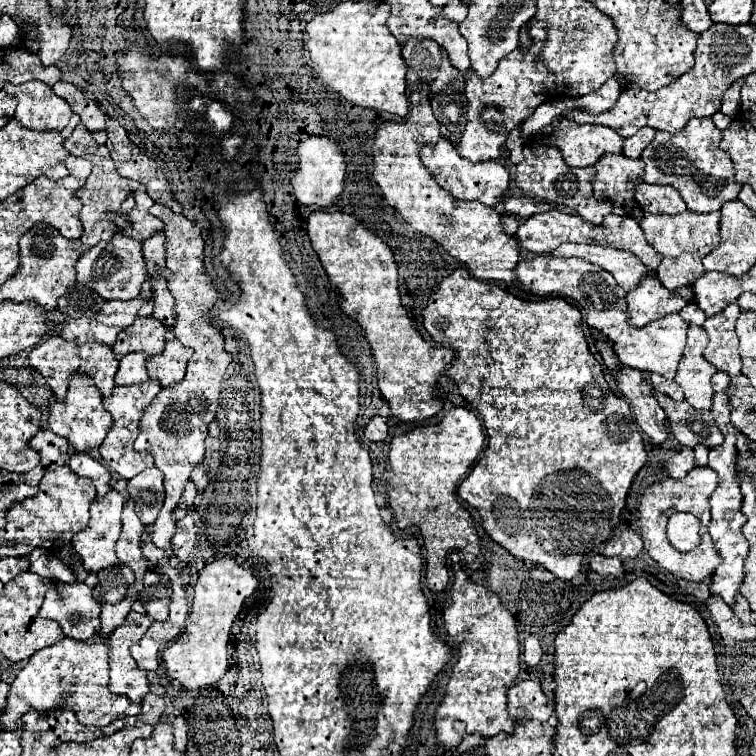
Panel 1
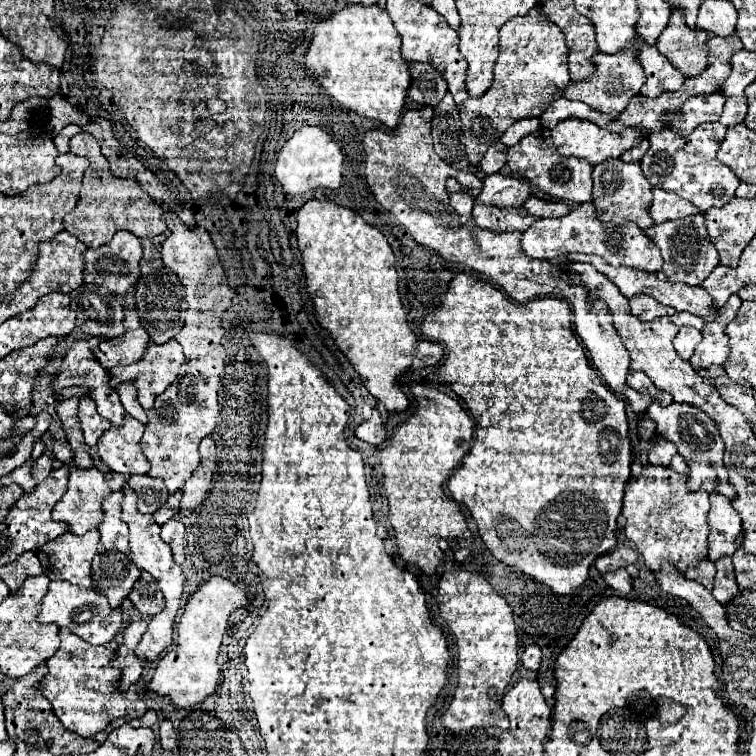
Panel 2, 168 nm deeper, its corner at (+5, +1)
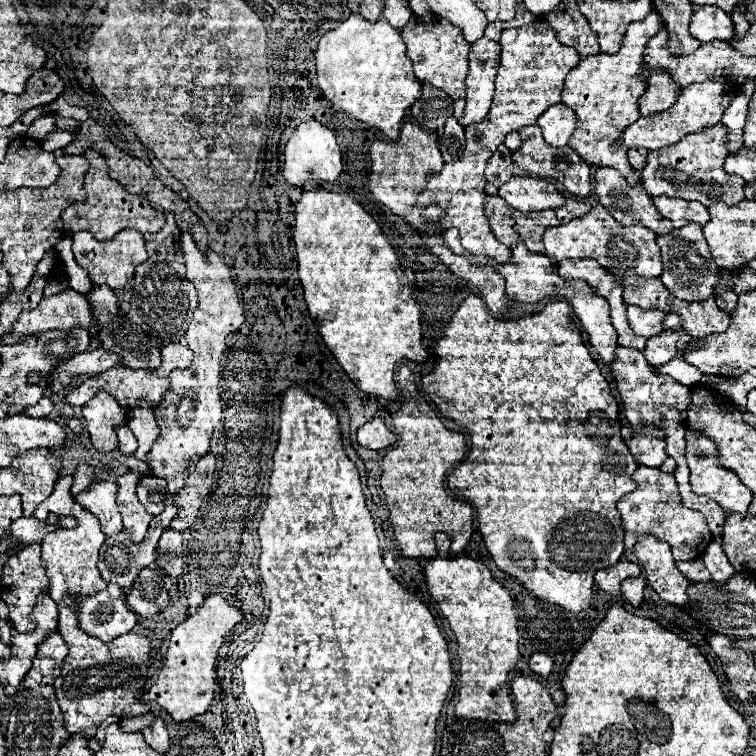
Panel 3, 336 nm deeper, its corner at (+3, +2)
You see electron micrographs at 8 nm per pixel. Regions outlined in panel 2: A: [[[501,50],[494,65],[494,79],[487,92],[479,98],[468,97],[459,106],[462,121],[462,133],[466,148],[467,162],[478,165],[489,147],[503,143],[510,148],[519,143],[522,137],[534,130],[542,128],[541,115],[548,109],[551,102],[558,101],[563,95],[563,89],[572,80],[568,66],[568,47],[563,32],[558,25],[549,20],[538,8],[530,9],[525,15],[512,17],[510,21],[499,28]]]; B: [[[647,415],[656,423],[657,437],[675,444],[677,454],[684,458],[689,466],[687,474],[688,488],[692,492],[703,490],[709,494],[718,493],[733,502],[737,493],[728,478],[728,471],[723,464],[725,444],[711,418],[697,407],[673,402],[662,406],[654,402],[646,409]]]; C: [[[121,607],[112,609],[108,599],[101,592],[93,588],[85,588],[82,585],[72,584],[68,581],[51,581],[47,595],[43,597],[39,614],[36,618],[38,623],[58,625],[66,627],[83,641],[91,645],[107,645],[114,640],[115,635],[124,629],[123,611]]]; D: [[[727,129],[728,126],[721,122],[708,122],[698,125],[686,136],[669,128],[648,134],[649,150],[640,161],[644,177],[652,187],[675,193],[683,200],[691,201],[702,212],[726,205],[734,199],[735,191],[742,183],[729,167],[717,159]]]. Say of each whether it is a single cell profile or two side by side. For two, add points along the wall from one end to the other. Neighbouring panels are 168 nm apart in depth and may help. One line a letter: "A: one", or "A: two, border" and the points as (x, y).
A: two, border (539, 118), (520, 118), (500, 137), (500, 141)
B: one
C: one
D: one

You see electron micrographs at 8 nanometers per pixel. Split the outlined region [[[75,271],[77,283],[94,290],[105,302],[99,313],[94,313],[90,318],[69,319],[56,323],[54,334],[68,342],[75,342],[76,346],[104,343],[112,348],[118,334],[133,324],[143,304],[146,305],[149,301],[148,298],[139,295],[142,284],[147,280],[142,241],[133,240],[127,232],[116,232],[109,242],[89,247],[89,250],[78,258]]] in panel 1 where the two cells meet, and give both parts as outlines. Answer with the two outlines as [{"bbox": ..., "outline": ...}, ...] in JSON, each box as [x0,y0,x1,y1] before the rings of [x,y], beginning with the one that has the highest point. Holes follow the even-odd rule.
[{"bbox":[75,232,147,301],"outline":[[[116,232],[109,242],[89,247],[89,250],[78,258],[75,271],[77,283],[94,290],[103,300],[128,301],[137,298],[142,284],[147,280],[142,241],[133,240],[127,232]]]},{"bbox":[54,295,148,348],"outline":[[[140,295],[128,301],[105,300],[99,313],[94,313],[90,318],[69,319],[56,323],[54,334],[68,342],[75,342],[76,346],[104,343],[112,348],[118,334],[133,324],[143,304],[146,305],[148,301],[148,298]]]}]

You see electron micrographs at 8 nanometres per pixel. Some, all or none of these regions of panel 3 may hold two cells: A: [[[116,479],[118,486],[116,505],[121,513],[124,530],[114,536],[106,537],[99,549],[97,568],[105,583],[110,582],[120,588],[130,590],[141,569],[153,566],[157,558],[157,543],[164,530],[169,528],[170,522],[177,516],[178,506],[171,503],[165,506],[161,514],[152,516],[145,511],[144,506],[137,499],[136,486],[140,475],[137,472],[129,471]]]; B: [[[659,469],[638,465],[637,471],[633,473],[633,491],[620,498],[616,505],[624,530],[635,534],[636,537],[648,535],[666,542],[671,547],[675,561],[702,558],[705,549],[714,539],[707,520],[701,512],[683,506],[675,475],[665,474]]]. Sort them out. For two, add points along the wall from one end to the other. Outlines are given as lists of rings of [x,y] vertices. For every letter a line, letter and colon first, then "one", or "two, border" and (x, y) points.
A: two, border (152, 516), (146, 537), (140, 542), (131, 540), (129, 533), (124, 529)
B: one

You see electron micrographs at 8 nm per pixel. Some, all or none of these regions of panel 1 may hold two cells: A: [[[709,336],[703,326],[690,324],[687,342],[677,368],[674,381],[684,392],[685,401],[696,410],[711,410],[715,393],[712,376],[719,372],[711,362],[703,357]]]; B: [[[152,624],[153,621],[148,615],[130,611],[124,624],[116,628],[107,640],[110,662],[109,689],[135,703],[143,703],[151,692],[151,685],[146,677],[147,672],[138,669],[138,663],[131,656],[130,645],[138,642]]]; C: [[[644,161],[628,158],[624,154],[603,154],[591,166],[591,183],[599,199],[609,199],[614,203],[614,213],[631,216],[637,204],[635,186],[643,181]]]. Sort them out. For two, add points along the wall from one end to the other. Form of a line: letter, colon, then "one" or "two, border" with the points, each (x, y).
A: one
B: one
C: one

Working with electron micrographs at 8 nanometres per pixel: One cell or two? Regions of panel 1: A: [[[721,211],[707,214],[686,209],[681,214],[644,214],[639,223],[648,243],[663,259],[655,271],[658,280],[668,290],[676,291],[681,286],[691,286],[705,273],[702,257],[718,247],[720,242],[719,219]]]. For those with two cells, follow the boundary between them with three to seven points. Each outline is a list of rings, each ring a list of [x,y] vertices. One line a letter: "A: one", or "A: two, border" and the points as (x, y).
A: one

